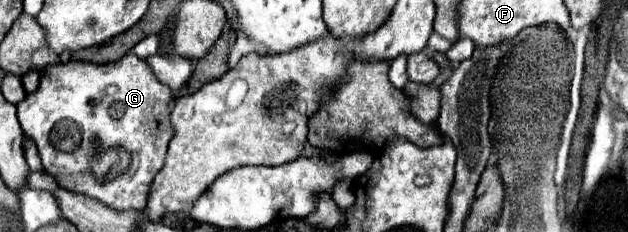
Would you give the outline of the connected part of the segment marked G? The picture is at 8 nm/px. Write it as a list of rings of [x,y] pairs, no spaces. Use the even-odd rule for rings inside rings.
[[[127,53],[119,61],[113,63],[87,63],[87,61],[69,61],[67,65],[55,63],[43,69],[37,91],[29,93],[19,105],[17,105],[17,117],[21,123],[21,129],[27,139],[35,141],[39,155],[43,159],[43,169],[55,177],[59,185],[65,189],[71,189],[73,193],[93,197],[117,211],[123,209],[145,209],[147,197],[149,197],[149,185],[153,177],[163,169],[165,155],[167,155],[167,143],[173,135],[171,129],[171,109],[173,109],[173,95],[167,85],[157,81],[147,61],[139,59],[133,53]],[[57,145],[75,145],[73,149],[59,149]],[[127,145],[131,153],[131,167],[123,171],[121,175],[115,175],[115,179],[99,179],[93,169],[91,161],[95,153],[103,153],[111,147]]]

